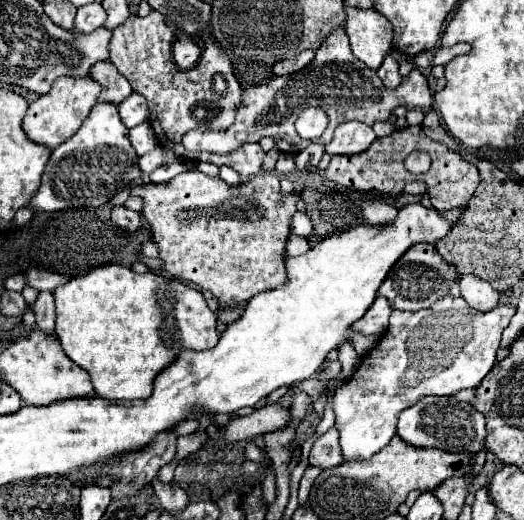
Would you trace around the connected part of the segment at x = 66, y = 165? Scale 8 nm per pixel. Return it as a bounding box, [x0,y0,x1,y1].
[26,102,142,212]

